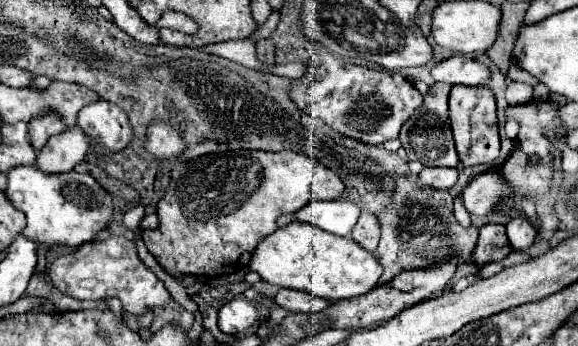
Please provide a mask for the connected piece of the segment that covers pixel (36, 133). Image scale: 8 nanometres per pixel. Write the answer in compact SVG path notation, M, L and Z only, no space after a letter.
M47 110L29 122L29 138L35 150L41 150L53 134L61 134L67 128L63 118L55 110Z

